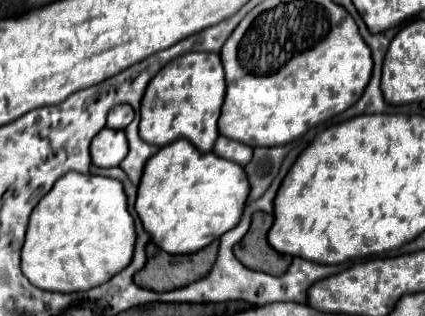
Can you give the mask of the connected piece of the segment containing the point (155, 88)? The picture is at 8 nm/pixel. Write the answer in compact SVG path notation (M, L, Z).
M185 53L169 61L147 85L145 97L141 101L139 135L149 145L157 145L157 147L165 147L177 139L187 139L201 153L211 153L211 145L215 145L215 139L219 137L217 119L221 115L223 101L225 101L225 75L223 75L223 65L219 55L217 53Z

